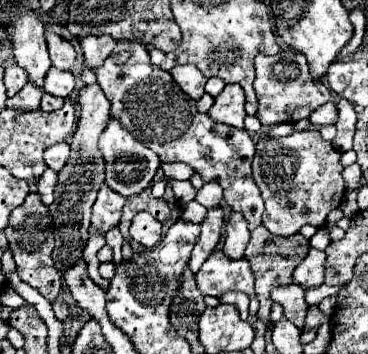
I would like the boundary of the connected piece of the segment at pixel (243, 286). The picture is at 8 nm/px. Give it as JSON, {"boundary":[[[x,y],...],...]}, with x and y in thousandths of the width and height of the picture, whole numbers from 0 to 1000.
{"boundary":[[[584,706],[535,768],[535,808],[557,836],[595,842],[601,831],[622,819],[649,819],[649,825],[677,831],[682,893],[693,893],[704,876],[704,847],[698,847],[688,802],[693,802],[693,785],[688,785],[671,729],[633,734],[606,706]]]}

